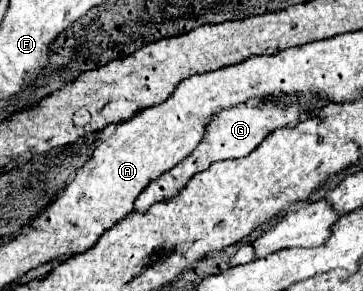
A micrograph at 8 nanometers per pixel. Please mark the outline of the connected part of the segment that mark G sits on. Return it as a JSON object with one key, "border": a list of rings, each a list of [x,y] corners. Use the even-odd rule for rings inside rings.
{"border":[[[307,92],[307,94],[299,94],[299,96],[289,94],[289,96],[277,96],[277,98],[251,98],[243,104],[237,104],[235,108],[225,108],[223,112],[217,112],[217,116],[213,116],[209,120],[203,140],[195,146],[195,152],[191,152],[191,156],[187,156],[187,160],[183,160],[175,168],[171,168],[171,172],[155,178],[135,200],[135,210],[145,212],[151,204],[177,196],[185,188],[185,184],[191,180],[193,174],[207,170],[217,160],[243,158],[243,156],[251,154],[265,140],[265,136],[269,136],[273,130],[297,126],[299,122],[317,114],[327,104],[329,104],[329,100],[321,92]],[[303,98],[317,98],[317,104],[305,106]]]}

